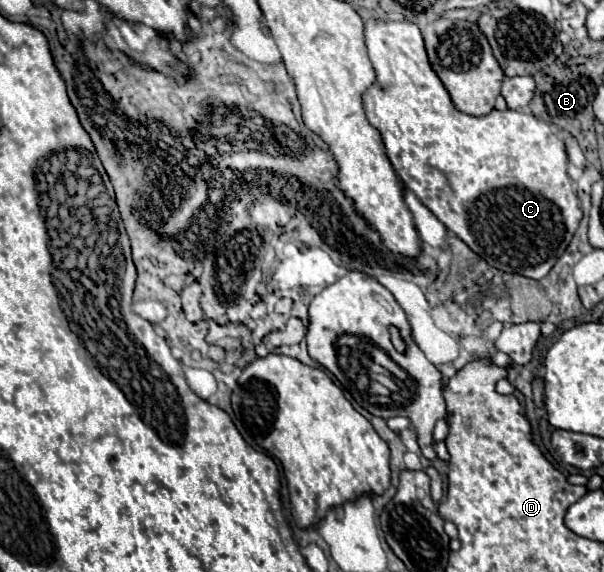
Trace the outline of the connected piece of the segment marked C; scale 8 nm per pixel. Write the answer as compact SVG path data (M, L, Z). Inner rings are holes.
M366 21L366 47L378 79L364 93L366 117L382 133L386 155L402 183L490 267L544 279L568 249L582 219L568 175L566 145L556 129L530 113L512 109L494 109L484 117L460 113L428 63L420 29L410 21Z

